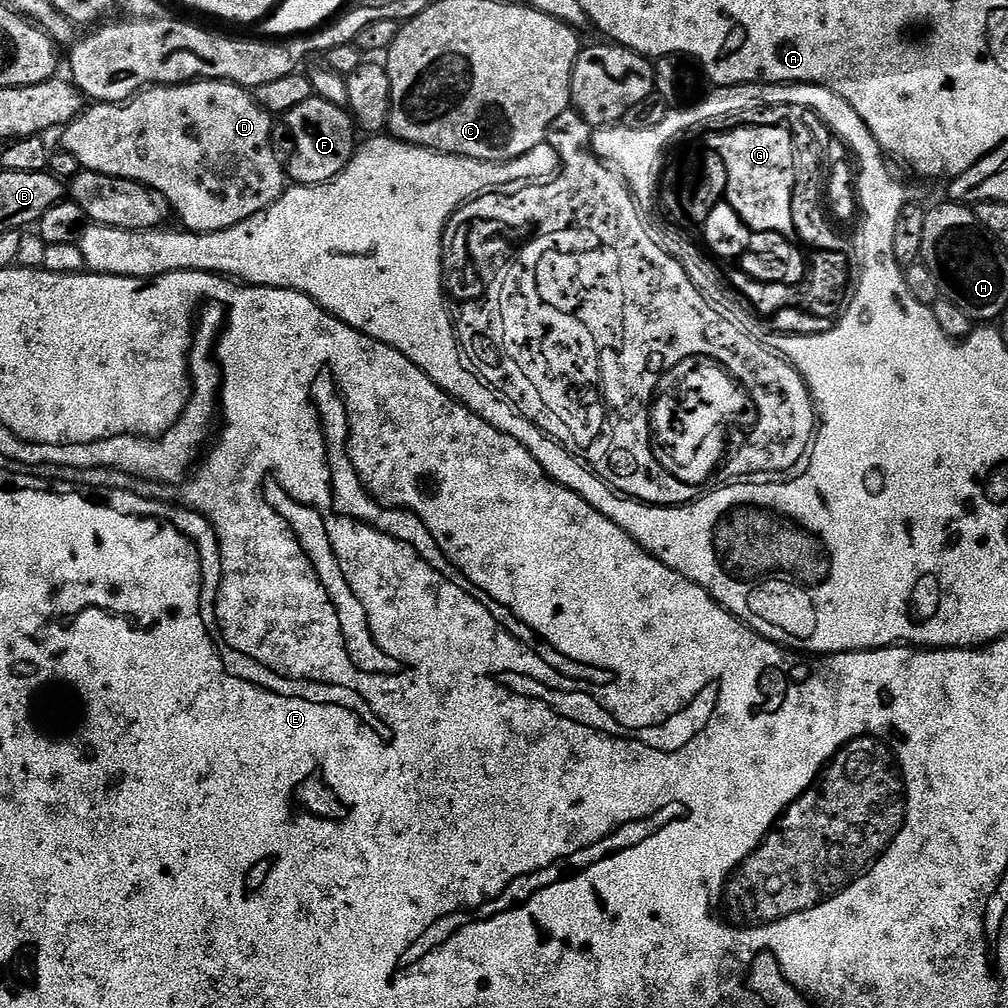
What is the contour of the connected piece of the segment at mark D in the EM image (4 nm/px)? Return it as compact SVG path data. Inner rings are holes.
M194 80L190 84L162 84L149 86L142 92L137 92L130 100L123 104L98 104L93 103L85 107L80 115L75 116L69 124L65 124L59 133L59 147L63 151L74 155L80 163L81 169L89 172L101 172L107 176L117 176L123 180L133 180L152 189L165 205L181 220L183 227L190 232L213 232L226 230L230 226L238 226L238 222L246 222L254 214L266 210L284 193L286 187L286 164L276 153L272 145L272 120L273 113L257 102L255 95L249 89L240 87L239 84L229 84L227 80Z

